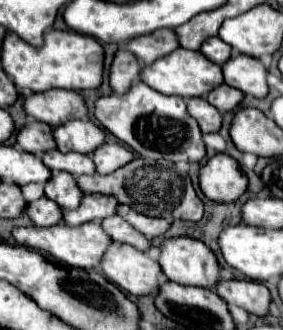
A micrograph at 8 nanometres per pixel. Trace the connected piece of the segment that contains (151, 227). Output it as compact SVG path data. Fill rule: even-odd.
M120 206L118 208L118 216L122 216L126 222L130 222L134 228L138 228L142 234L146 234L148 238L158 238L158 236L164 236L170 226L172 226L172 220L166 220L166 218L150 218L150 216L142 216L140 212L134 212L132 206Z

